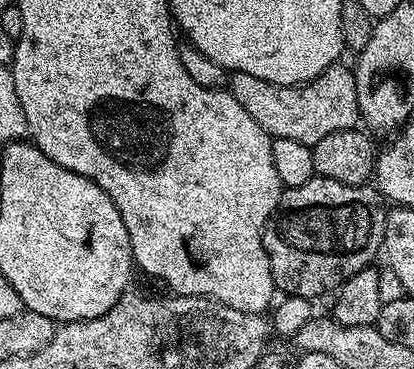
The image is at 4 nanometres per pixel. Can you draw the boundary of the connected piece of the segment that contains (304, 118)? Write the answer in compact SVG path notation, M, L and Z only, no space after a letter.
M342 67L326 68L307 84L269 84L252 78L252 74L232 72L228 90L252 114L252 122L259 124L271 138L293 138L295 142L312 146L320 138L328 138L328 134L348 130L359 123L356 78L349 67Z

